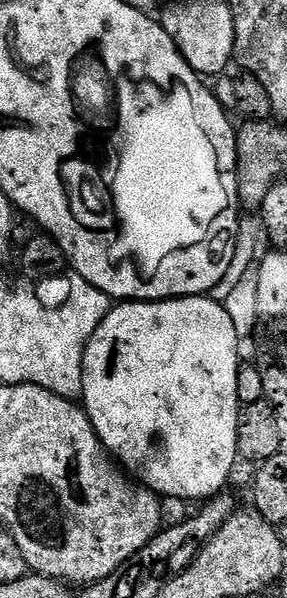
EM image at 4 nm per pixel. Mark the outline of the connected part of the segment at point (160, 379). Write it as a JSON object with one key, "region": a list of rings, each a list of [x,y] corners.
{"region":[[[207,295],[181,296],[174,300],[153,300],[151,302],[120,302],[106,314],[104,321],[94,330],[84,355],[84,394],[82,407],[88,413],[90,422],[104,446],[122,465],[125,473],[131,474],[143,487],[155,492],[161,498],[169,496],[172,500],[196,500],[207,502],[213,496],[225,491],[228,479],[232,476],[232,467],[238,464],[238,414],[241,402],[238,398],[238,370],[242,363],[240,357],[242,339],[235,333],[234,323],[224,309],[223,303]]]}

